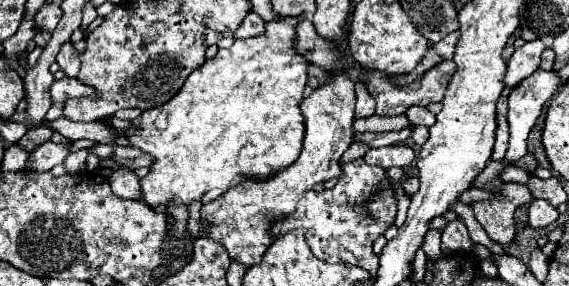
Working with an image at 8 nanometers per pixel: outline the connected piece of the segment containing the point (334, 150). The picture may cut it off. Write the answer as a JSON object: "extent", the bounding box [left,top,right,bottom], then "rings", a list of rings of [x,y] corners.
{"extent":[201,73,355,267],"rings":[[[331,73],[331,81],[325,87],[315,89],[311,97],[303,99],[301,111],[305,117],[305,139],[303,151],[293,165],[285,167],[275,175],[275,179],[271,177],[265,183],[243,181],[219,199],[201,207],[201,223],[207,221],[207,229],[203,231],[201,227],[201,237],[209,235],[209,239],[221,243],[227,249],[229,259],[245,267],[261,263],[263,253],[273,243],[273,237],[269,235],[271,221],[279,215],[293,213],[301,195],[307,189],[313,189],[313,185],[325,183],[333,177],[337,179],[341,175],[339,159],[355,141],[355,89],[345,73]]]}

